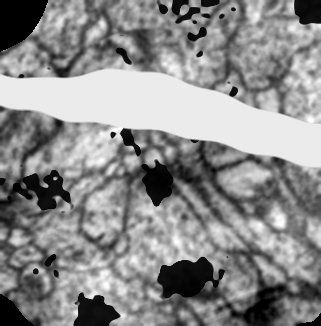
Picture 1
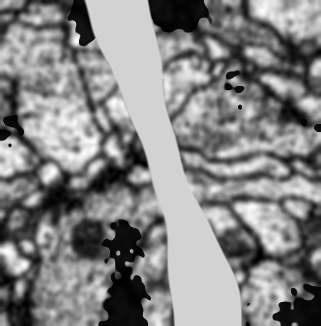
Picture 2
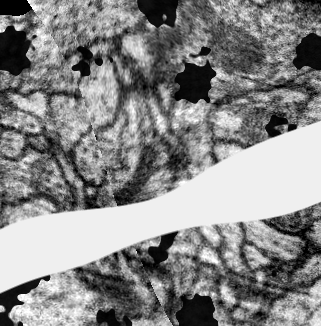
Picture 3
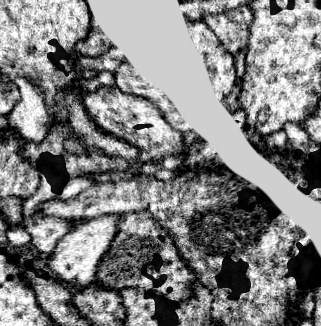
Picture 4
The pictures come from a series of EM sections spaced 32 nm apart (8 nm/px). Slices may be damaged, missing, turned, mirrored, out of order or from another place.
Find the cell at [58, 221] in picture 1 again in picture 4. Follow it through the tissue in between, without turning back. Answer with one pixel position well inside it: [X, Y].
[232, 27]

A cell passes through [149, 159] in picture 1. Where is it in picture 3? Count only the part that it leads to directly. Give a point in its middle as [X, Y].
[165, 90]

